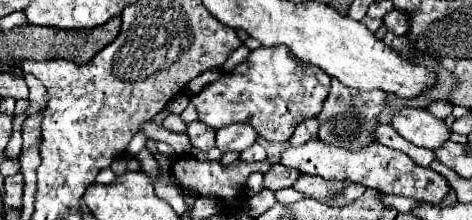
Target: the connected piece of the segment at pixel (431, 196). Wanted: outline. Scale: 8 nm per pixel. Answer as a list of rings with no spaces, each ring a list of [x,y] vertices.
[[[315,136],[315,140],[309,140],[307,144],[289,146],[287,150],[283,150],[281,164],[289,166],[289,168],[297,168],[303,174],[319,174],[323,178],[351,180],[351,182],[359,182],[367,188],[377,188],[385,194],[407,196],[407,198],[413,198],[419,202],[425,200],[429,204],[439,204],[449,190],[449,184],[441,174],[437,174],[431,168],[417,166],[407,154],[403,154],[399,150],[391,150],[377,142],[351,152],[351,150],[339,148],[335,144],[327,144]]]

